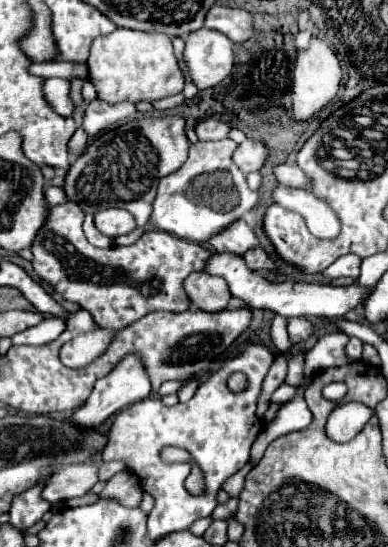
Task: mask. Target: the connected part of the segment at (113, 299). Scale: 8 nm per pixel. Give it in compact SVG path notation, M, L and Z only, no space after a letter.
M68 201L64 205L54 205L48 211L46 227L42 227L30 247L34 253L32 267L36 275L50 283L60 297L86 309L98 327L92 333L74 337L60 349L60 361L72 369L86 367L104 355L114 335L144 315L152 311L188 311L190 297L184 289L184 279L194 271L204 271L212 257L212 251L206 247L176 239L166 231L146 231L128 247L112 245L100 249L86 241L82 221L84 211L78 203Z

